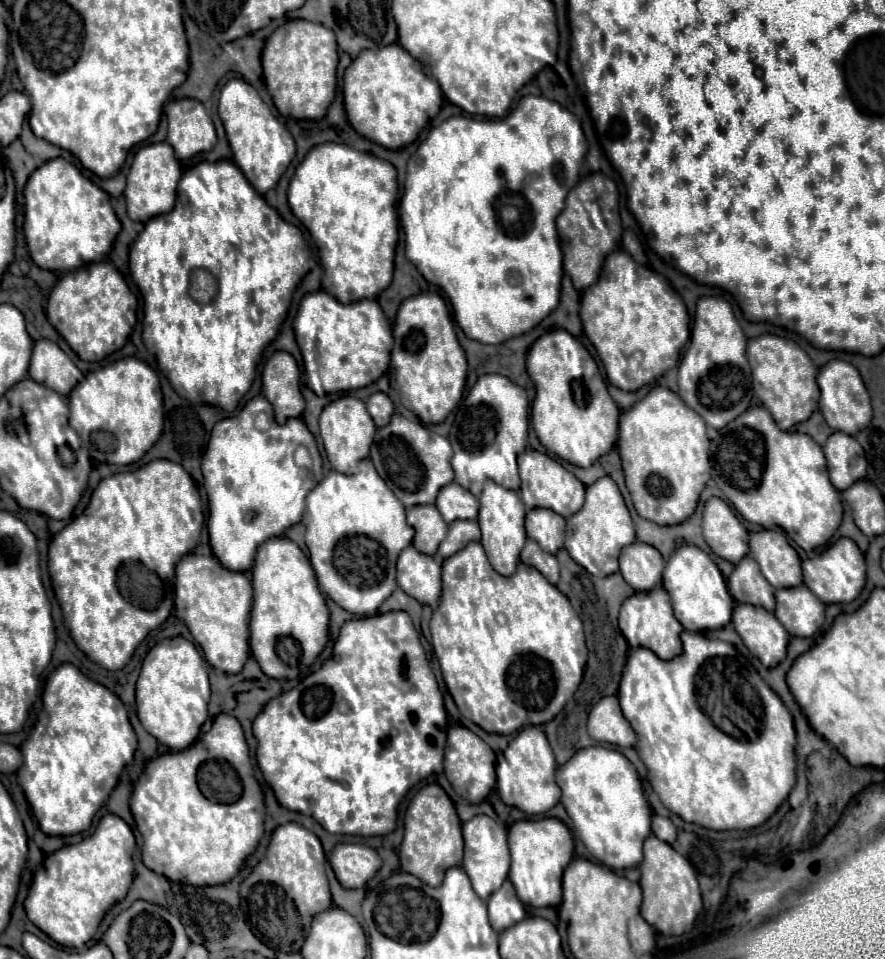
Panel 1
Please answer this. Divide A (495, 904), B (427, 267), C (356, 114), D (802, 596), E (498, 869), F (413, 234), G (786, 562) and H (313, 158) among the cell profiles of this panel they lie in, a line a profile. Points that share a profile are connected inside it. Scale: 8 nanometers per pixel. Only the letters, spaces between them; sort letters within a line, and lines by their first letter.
A
B F
C
D
E
G
H

